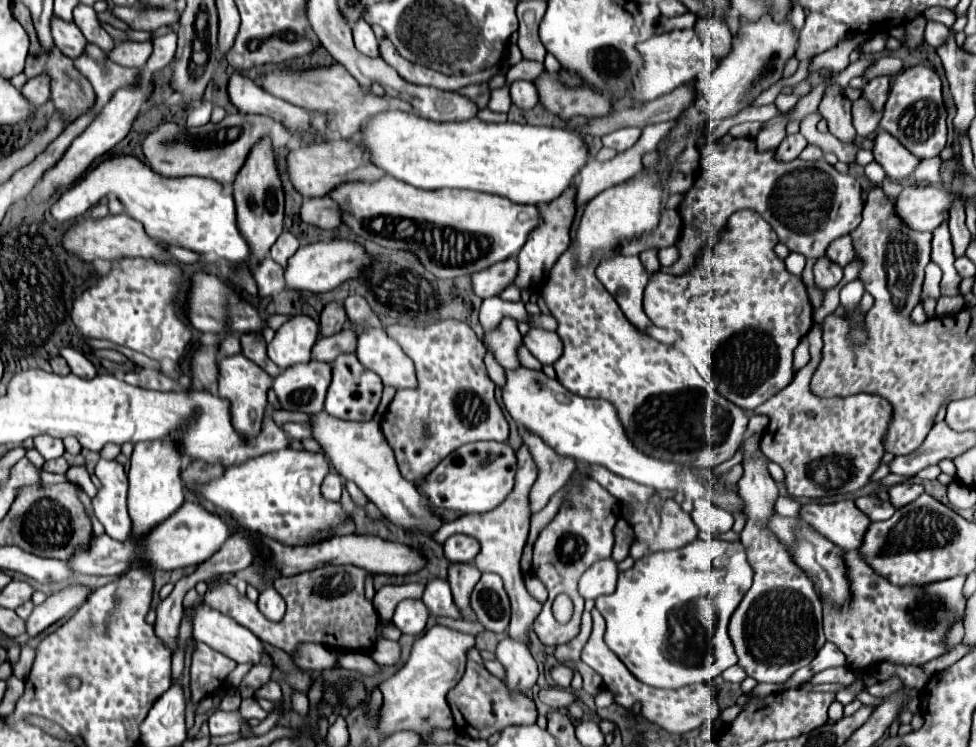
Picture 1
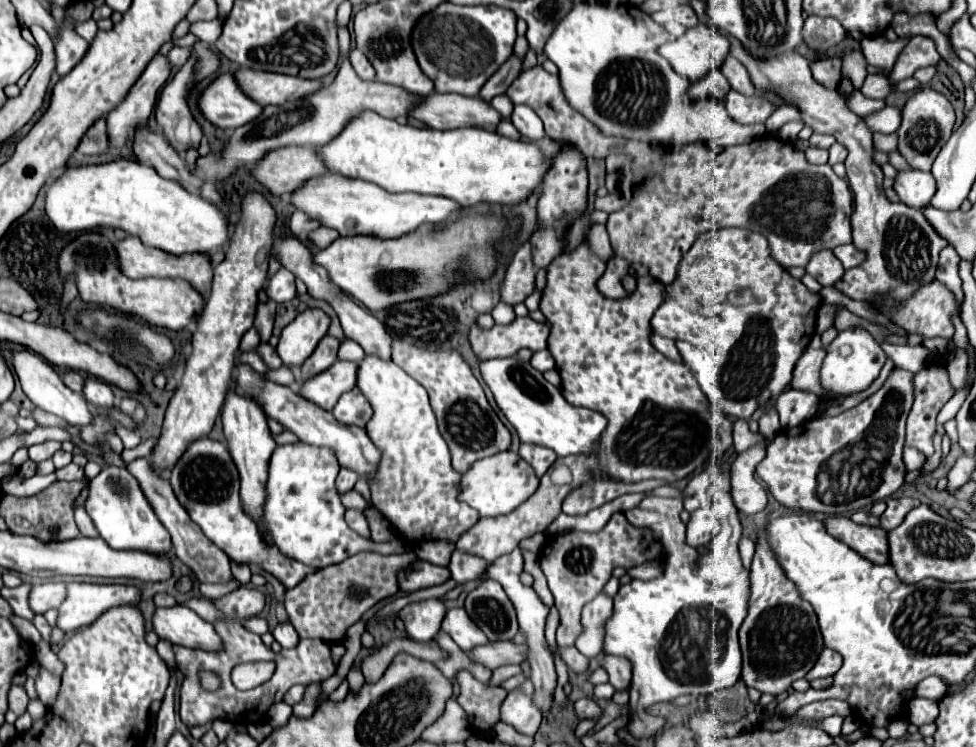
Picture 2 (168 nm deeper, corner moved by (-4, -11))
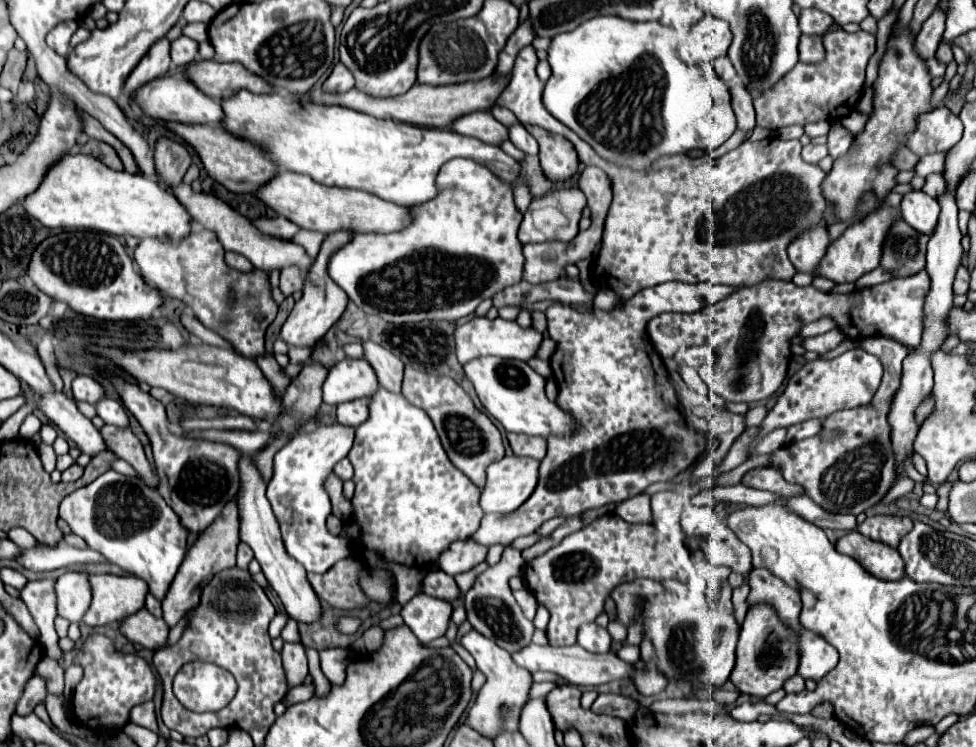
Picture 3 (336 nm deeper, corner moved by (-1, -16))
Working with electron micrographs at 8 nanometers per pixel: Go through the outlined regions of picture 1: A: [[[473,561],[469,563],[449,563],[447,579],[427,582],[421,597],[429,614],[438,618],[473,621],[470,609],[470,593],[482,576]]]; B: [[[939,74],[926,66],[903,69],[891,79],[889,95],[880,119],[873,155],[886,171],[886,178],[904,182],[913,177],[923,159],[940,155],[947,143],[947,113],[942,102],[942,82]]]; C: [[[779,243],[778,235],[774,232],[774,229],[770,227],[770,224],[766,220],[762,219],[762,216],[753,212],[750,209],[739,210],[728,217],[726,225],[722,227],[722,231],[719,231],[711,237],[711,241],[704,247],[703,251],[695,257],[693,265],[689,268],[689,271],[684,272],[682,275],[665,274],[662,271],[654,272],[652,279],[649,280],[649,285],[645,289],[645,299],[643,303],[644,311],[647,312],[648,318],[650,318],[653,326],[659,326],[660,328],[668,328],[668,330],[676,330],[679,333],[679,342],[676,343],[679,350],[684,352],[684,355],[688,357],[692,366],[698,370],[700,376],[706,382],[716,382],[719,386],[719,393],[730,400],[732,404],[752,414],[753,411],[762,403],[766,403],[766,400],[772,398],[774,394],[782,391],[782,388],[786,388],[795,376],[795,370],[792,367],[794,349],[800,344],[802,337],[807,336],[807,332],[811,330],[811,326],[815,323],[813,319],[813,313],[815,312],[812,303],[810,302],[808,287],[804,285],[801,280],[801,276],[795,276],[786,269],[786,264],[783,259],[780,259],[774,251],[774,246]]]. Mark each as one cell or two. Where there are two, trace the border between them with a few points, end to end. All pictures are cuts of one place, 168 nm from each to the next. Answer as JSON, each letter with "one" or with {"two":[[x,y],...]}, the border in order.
{"A":{"two":[[447,579],[453,602],[463,618]]},"B":{"two":[[879,129],[887,131],[904,147],[923,158]]},"C":"one"}

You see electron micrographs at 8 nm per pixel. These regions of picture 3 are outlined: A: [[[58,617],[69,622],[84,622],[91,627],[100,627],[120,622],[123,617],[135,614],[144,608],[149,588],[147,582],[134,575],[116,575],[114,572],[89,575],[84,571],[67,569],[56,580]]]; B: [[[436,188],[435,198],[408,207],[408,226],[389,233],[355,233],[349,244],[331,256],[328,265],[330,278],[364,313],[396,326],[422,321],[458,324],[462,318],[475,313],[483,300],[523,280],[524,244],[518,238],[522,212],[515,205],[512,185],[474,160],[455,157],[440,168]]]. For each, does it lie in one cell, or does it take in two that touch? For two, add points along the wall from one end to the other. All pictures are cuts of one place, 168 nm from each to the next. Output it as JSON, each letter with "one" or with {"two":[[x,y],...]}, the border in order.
{"A":{"two":[[90,575],[91,600],[82,615],[82,620]]},"B":"one"}

